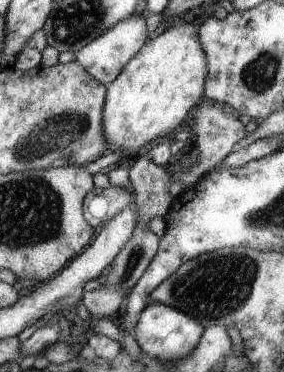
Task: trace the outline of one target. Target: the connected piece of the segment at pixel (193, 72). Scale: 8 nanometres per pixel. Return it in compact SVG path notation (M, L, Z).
M191 17L176 23L158 37L147 39L145 45L127 62L118 76L106 85L106 101L102 115L103 137L109 153L121 153L122 157L135 155L151 141L169 135L179 127L193 105L204 96L203 83L207 77L207 58L199 39L199 27L191 23Z

